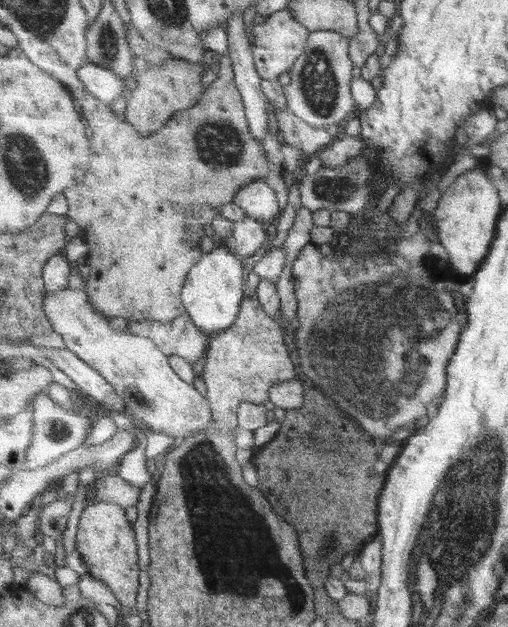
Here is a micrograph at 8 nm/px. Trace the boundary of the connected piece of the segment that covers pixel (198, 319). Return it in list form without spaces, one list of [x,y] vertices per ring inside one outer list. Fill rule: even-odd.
[[[227,246],[215,247],[205,253],[189,273],[184,288],[184,303],[197,326],[208,335],[227,331],[236,320],[246,299],[244,262],[241,256]]]

